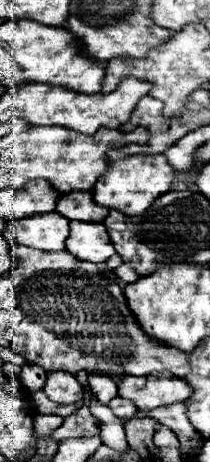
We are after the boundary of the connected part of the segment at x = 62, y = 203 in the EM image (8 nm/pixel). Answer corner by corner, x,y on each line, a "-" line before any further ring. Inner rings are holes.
69,192
57,198
55,212
65,216
67,220
81,220
81,222
103,222
107,216
107,208
97,208
93,200
89,200
89,192
-
95,216
95,218
87,218

